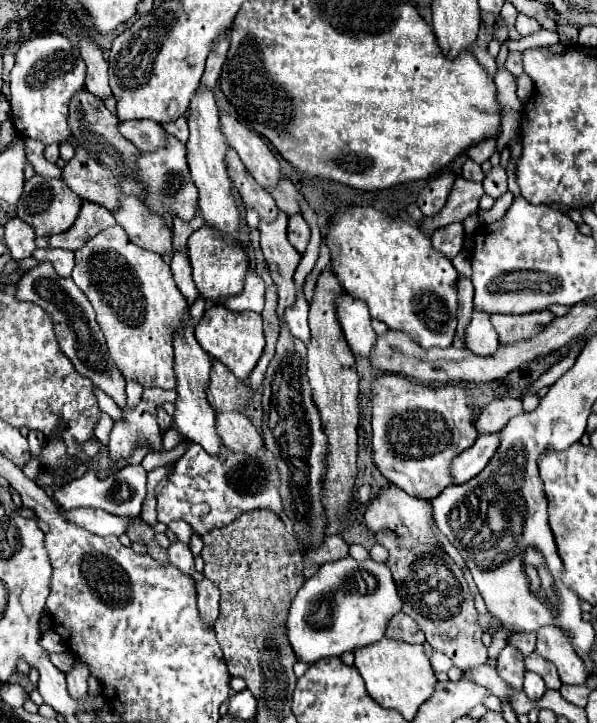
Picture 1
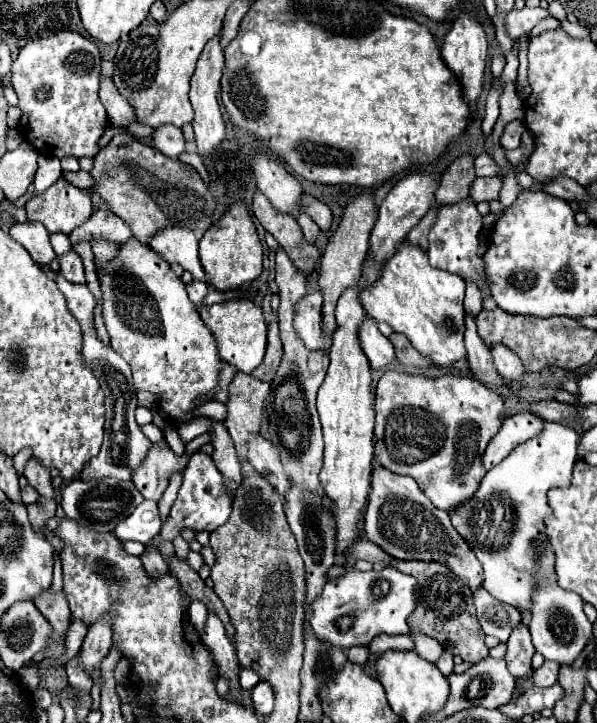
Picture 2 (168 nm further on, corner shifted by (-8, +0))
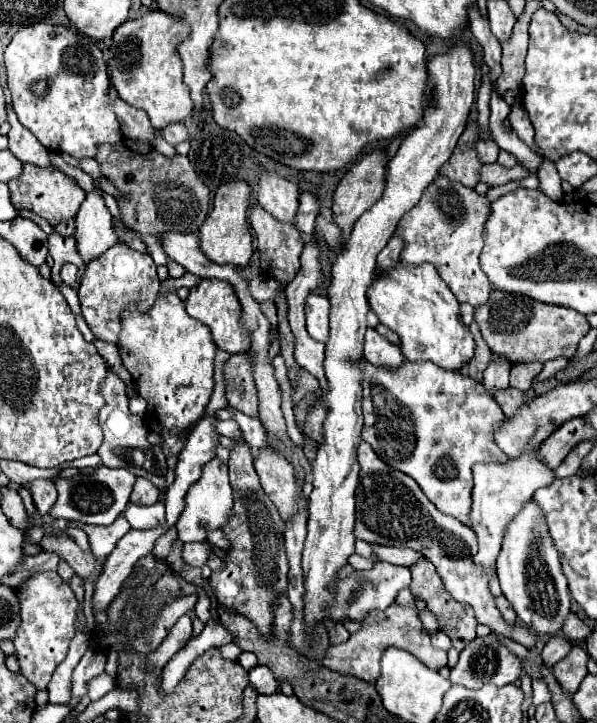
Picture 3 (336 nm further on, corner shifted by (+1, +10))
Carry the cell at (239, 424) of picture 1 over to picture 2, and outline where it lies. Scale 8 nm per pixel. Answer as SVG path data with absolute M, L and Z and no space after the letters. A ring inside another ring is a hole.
M254 433L248 439L248 463L284 495L288 489L288 475L282 469L280 453L260 433Z

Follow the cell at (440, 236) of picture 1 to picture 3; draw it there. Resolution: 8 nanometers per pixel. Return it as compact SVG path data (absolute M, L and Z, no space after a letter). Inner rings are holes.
M439 175L423 191L419 203L407 211L397 225L397 235L401 235L405 241L399 259L409 265L435 265L437 273L455 293L459 303L479 307L487 303L491 293L491 283L479 265L479 255L485 243L485 223L489 215L491 205L485 195L479 195L475 189Z

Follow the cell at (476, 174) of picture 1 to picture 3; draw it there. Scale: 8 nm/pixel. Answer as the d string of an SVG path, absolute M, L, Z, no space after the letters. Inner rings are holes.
M481 139L477 143L477 153L479 153L479 161L481 163L493 163L497 161L497 155L499 155L499 147L495 141L485 141Z

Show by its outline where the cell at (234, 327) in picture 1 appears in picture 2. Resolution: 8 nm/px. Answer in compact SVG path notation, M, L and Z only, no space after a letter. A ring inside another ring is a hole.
M232 299L216 305L204 305L200 309L200 317L204 325L212 331L216 345L218 345L218 355L222 361L234 365L242 373L252 373L264 359L266 351L266 323L262 309L250 301L250 299Z

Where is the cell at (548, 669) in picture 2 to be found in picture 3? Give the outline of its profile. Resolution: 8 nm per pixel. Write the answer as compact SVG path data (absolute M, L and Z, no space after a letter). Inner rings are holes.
M551 637L551 639L545 643L543 651L541 651L541 659L543 659L543 663L545 663L547 667L553 667L557 661L561 661L561 659L571 651L571 647L573 647L571 641L567 641L567 639L563 639L563 637Z

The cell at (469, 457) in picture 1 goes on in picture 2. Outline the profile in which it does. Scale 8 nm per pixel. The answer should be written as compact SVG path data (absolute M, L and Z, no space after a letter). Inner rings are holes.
M528 411L506 417L502 429L494 435L494 439L488 443L488 447L486 447L484 455L482 455L484 469L490 471L502 459L506 459L516 445L536 437L542 425L544 425L544 421L536 419L536 415L528 415Z

